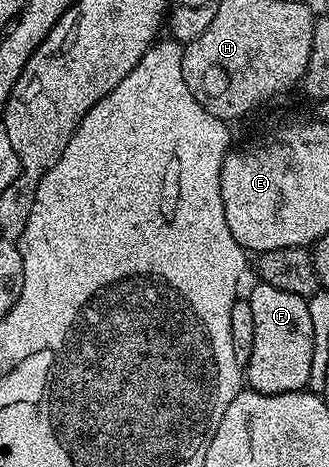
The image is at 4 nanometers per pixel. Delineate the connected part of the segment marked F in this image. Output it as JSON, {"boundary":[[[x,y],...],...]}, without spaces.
{"boundary":[[[261,282],[248,293],[252,306],[252,323],[256,338],[252,338],[252,358],[244,365],[244,380],[260,394],[288,394],[303,391],[309,382],[312,367],[313,330],[309,302],[300,294],[276,290]]]}

